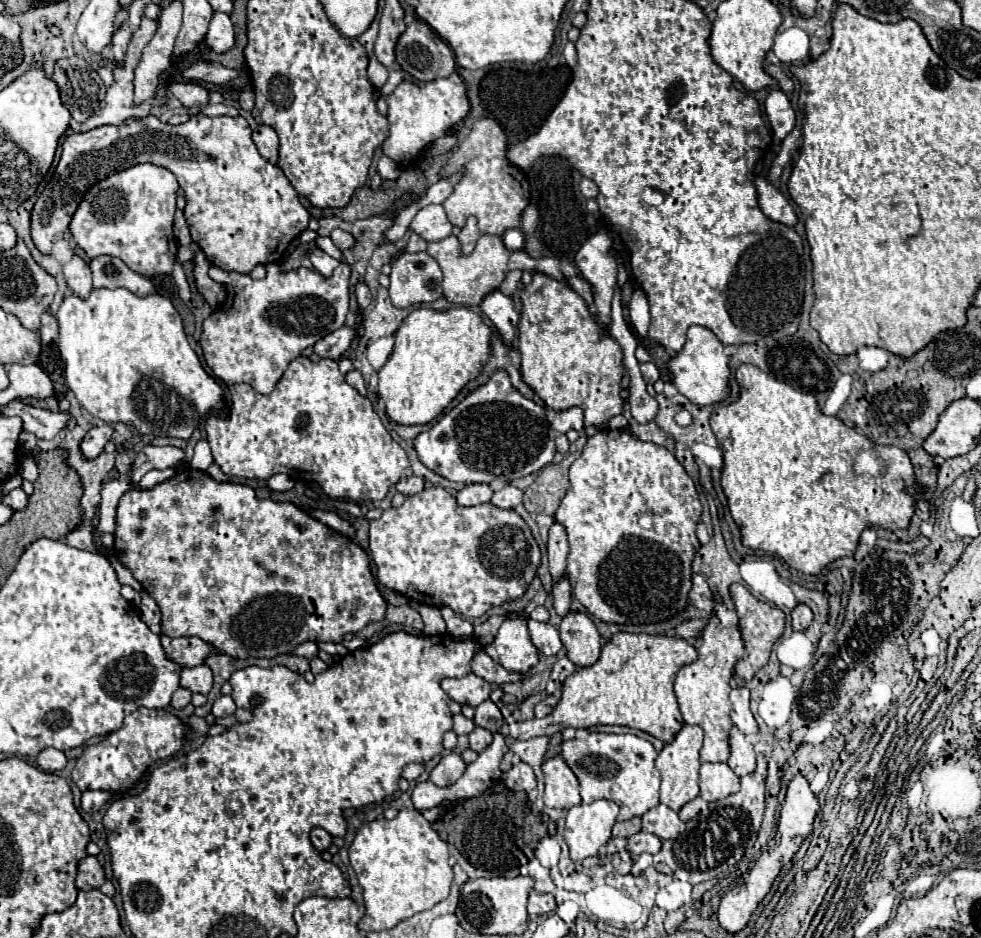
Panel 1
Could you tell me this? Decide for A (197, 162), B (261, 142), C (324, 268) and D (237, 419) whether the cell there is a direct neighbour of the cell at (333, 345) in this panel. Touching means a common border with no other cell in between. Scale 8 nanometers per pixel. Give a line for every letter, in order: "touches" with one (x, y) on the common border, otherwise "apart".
A: apart
B: apart
C: apart
D: touches (330, 358)

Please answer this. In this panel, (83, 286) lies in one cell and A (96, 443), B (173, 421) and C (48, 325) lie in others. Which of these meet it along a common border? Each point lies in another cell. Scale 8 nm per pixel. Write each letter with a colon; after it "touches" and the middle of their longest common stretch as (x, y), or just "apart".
A: apart
B: touches (79, 295)
C: apart

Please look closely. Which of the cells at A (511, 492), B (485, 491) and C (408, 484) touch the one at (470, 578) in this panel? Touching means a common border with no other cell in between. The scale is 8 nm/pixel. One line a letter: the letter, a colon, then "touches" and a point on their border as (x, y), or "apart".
A: touches (500, 507)
B: touches (470, 505)
C: touches (416, 493)

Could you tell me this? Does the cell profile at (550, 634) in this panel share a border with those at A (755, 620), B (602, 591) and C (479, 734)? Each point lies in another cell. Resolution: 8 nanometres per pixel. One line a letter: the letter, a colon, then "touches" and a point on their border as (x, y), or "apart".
A: apart
B: apart
C: apart

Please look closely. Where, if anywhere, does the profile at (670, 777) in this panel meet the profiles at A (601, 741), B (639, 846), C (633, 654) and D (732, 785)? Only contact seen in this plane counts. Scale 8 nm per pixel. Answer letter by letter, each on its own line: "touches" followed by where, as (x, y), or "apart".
A: touches (660, 777)
B: apart
C: touches (674, 735)
D: touches (698, 779)

